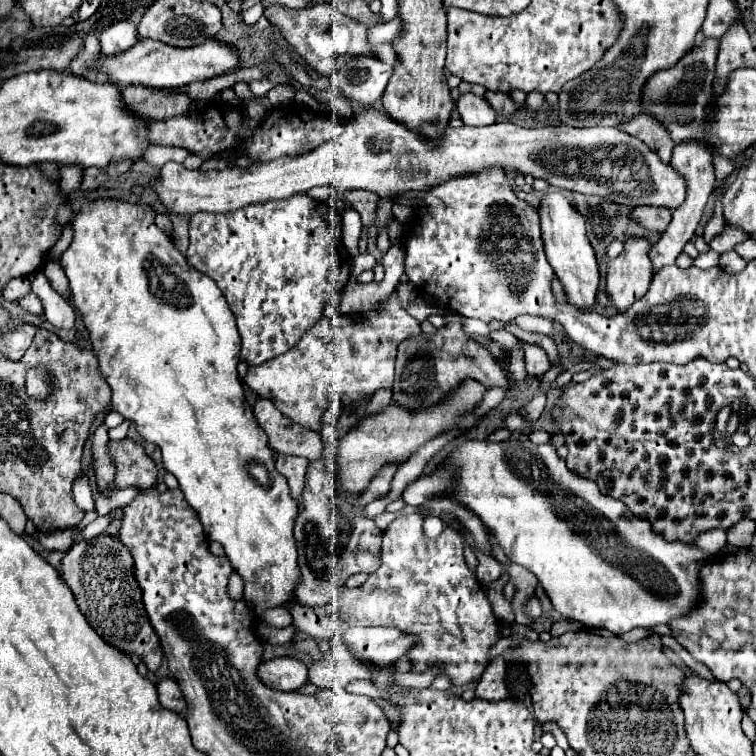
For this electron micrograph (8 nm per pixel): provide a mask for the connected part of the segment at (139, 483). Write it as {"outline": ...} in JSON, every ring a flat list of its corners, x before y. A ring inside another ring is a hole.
{"outline":[[132,439,122,441,108,441,106,453,110,455,112,463,116,465,116,479,102,491,102,495,110,497,118,489,126,489,136,485,140,489,148,489,156,483,156,465,144,453,142,445,134,443]]}

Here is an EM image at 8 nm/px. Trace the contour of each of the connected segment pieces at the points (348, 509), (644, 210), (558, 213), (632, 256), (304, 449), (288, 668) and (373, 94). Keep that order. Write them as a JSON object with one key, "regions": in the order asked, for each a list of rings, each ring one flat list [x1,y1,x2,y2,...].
{"regions":[[[334,485,324,487,320,493,304,489,304,511,294,525,294,539,298,547,300,581,296,599,302,605,326,605,332,587,342,587,346,577,354,573,374,573,380,565,382,531,374,521,364,519,358,509,348,503]],[[634,207,634,211,630,215,638,221,642,221,648,229,664,231,670,223,672,211,666,207]],[[548,193,542,197,542,205,540,205,540,227,542,227,546,257,564,287,568,303,572,303,578,309,594,307,598,283,600,283,600,271,598,271,596,253,586,237,584,217,570,205,570,201,564,195]],[[628,237,624,241,624,251,608,263,606,291,610,295,610,303,620,311,626,311,636,299,644,297,650,283,652,283,652,261,648,257,650,245,652,243,646,237]],[[258,397,254,403,254,417,258,425,266,431,268,445,274,453,298,455,310,461,320,459,322,455,320,433,296,425,286,415,282,415,270,401]],[[274,657,258,669,264,685,278,691,296,691,308,683,308,667,294,657]],[[358,55,358,57,350,59,344,65,344,69,338,71,342,95,346,99,358,101,362,105,374,105,376,101,382,99,392,73,394,73,394,69,386,63,382,63,378,57]]]}

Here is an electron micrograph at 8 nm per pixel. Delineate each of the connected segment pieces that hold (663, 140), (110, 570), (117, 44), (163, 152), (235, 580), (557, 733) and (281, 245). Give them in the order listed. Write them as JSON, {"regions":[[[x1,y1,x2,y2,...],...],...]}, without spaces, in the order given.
{"regions":[[[636,115,626,125,618,125,618,129,638,137,640,141,646,141,646,145,654,149,662,161,670,161,674,141,670,141,670,133,666,133,666,127,660,121,654,121,654,117]],[[96,535,90,541,74,543,62,559,62,579,76,597,76,603,94,631,112,647,138,655,150,671,156,671,162,661,162,647,146,609,142,605,142,589,134,577,134,559,116,535]],[[118,21,100,33,100,49,104,55,116,55,130,49,138,41,136,27,130,21]],[[152,145,148,149,148,153,144,153,144,161,148,161,150,165,158,165,162,167,168,161,176,161,182,163,188,155,192,155,188,149,182,147,162,147,162,145]],[[232,571,232,575,230,575,230,583,228,583,228,593,230,593,230,597,234,599,240,599,242,597,242,593,244,593,244,579,236,573,236,571]],[[546,723,546,725,542,725,542,731,550,731,554,737,556,737,556,743,558,743,558,747,562,747,562,749,568,749,568,741,566,741,566,735,554,725,554,723]],[[302,193,286,201,252,203,232,213,194,213,190,219,190,247,186,259,194,269,214,279,226,297,242,337,240,357,250,365,260,365,292,349,310,325,320,319,322,307,330,295,342,291,350,277,352,259,340,239,340,213,336,221,332,211,322,205,322,201,314,201]]]}

